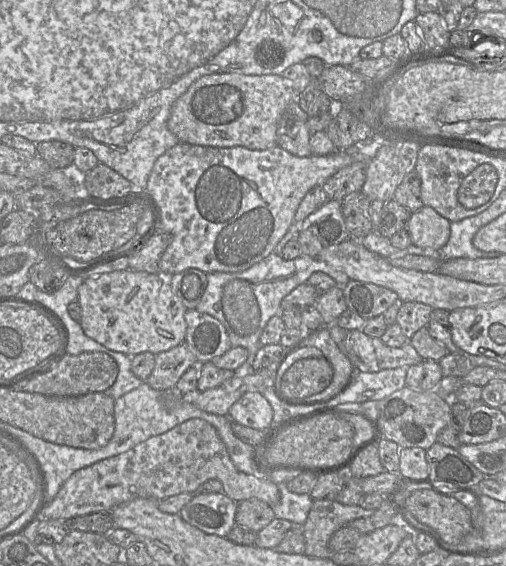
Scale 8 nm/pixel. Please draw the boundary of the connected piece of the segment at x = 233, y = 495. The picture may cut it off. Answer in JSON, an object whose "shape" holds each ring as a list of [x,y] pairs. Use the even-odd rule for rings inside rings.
{"shape":[[[193,418],[122,454],[75,471],[53,500],[47,500],[41,512],[41,520],[66,520],[97,512],[110,512],[116,506],[137,498],[162,500],[181,493],[195,493],[199,486],[211,479],[219,480],[223,485],[223,493],[237,503],[258,499],[275,506],[280,501],[277,484],[269,477],[239,471],[216,429],[203,419]]]}

